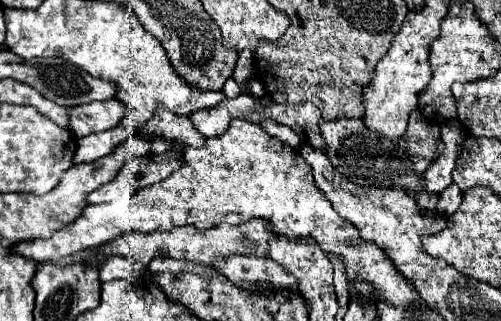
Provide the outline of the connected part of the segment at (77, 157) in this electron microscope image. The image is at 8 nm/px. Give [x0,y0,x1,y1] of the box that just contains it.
[73,123,127,163]

